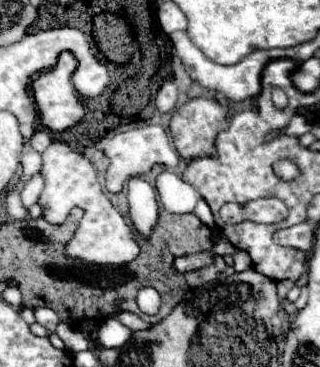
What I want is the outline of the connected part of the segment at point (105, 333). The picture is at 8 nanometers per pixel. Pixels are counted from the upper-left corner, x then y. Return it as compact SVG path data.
M107 318L103 320L101 328L99 328L99 344L105 348L117 348L121 344L125 344L129 338L133 336L133 330L129 330L127 326L123 326L121 322Z

